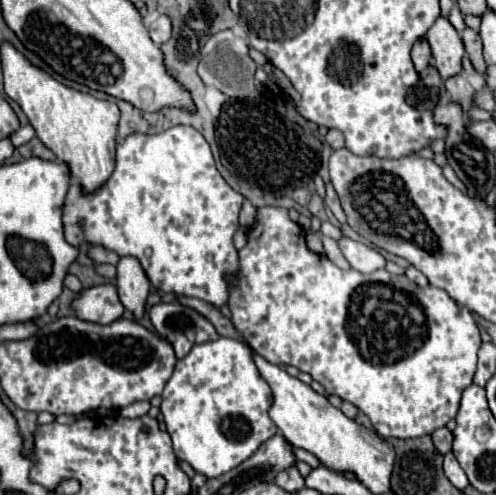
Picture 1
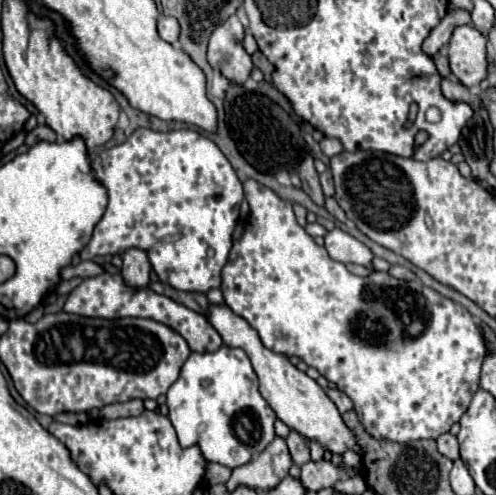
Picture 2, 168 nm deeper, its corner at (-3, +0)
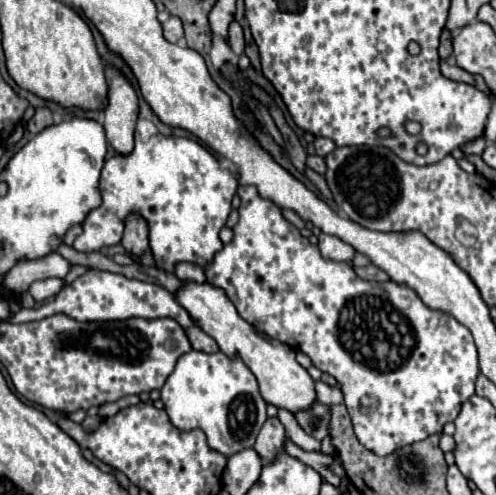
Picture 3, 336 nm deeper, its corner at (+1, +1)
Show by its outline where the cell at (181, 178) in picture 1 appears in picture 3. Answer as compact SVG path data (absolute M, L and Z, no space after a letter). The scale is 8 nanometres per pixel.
M136 133L130 153L116 153L106 159L100 177L102 205L84 219L82 235L76 237L72 247L88 253L118 245L128 213L140 213L148 221L150 249L158 269L174 273L174 267L182 261L204 267L224 247L218 233L232 211L236 189L238 181L222 171L218 159L198 141L154 135L148 143L142 143Z

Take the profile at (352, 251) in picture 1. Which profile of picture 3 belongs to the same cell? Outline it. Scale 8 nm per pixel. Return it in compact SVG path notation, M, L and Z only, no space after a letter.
M320 233L318 235L318 247L322 257L326 259L334 259L334 261L352 261L356 251L352 249L352 245L344 243L342 239L338 239L336 235L328 235L328 233Z

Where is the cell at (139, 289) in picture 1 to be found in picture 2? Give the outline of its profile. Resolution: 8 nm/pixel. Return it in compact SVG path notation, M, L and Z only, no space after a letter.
M128 248L122 254L122 278L126 284L130 286L148 286L150 282L150 262L148 262L148 254L140 248Z

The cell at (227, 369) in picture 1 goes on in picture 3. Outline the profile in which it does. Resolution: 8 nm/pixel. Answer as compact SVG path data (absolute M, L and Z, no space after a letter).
M192 349L184 353L160 393L174 427L180 431L202 429L210 449L226 457L240 453L240 449L254 447L254 441L268 419L266 401L258 391L254 373L242 363L240 357L228 357L222 351L202 353Z

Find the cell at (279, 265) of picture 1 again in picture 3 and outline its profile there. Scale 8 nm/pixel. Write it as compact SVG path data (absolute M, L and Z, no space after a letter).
M240 185L238 195L242 203L234 239L224 245L204 269L208 283L224 289L238 313L254 325L256 331L306 353L314 367L340 383L356 437L372 453L384 457L432 433L442 433L442 427L454 421L464 401L474 395L478 353L470 329L448 313L428 309L408 285L364 281L352 271L350 263L324 259L318 247L284 219L282 209L274 201L258 195L256 187Z

